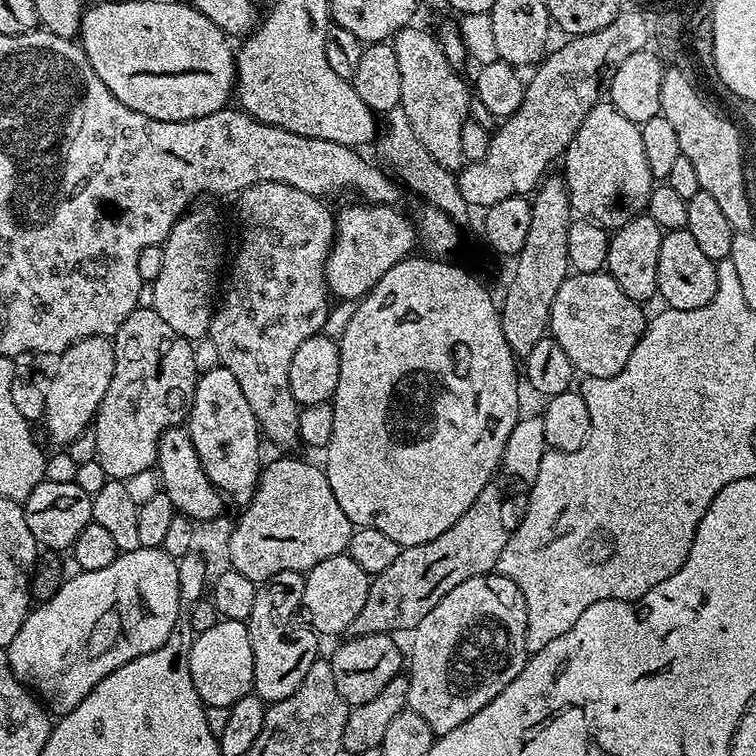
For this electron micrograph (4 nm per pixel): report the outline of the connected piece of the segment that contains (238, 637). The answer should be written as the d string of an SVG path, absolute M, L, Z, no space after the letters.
M217 619L214 626L197 635L188 648L190 678L209 709L227 710L238 698L253 691L254 650L250 642L248 625L242 620Z

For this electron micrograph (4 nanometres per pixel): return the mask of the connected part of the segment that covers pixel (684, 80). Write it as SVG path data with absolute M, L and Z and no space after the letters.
M671 66L665 69L662 78L660 115L674 126L674 131L678 134L680 155L690 158L690 163L698 173L700 191L710 194L710 198L718 202L718 210L722 210L726 222L730 222L730 226L737 233L751 233L754 209L746 198L746 186L737 151L736 136L732 136L727 115L720 113L719 116L700 97L700 92L692 85L691 78L682 69L671 68Z

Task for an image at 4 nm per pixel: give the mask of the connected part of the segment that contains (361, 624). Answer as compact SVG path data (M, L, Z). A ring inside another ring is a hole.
M489 482L482 490L482 494L474 498L466 514L462 514L462 518L458 518L458 522L450 526L450 530L442 530L438 538L430 538L430 542L425 544L401 548L398 558L394 558L392 565L386 566L386 570L382 570L377 576L371 577L366 594L366 606L362 606L362 614L354 618L350 629L351 635L365 636L383 632L397 634L396 632L404 631L407 633L416 628L418 622L422 622L422 618L426 618L426 614L430 614L430 610L434 610L434 606L438 606L438 602L442 602L442 598L446 598L450 590L454 590L454 586L466 582L466 578L484 576L495 569L502 550L506 550L506 542L510 542L514 530L522 522L527 505L528 501L523 495L507 496L496 482Z

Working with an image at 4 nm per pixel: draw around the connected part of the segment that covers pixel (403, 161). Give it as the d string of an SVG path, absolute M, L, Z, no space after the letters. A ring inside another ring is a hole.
M404 108L394 109L387 120L389 126L392 127L392 148L385 150L385 162L383 161L383 163L395 173L401 185L406 184L420 197L426 198L425 203L427 205L442 210L456 223L463 223L463 220L468 216L468 212L470 213L470 205L466 203L458 188L457 175L451 169L434 161L434 156L419 141L413 126L410 125L410 118L406 118Z

